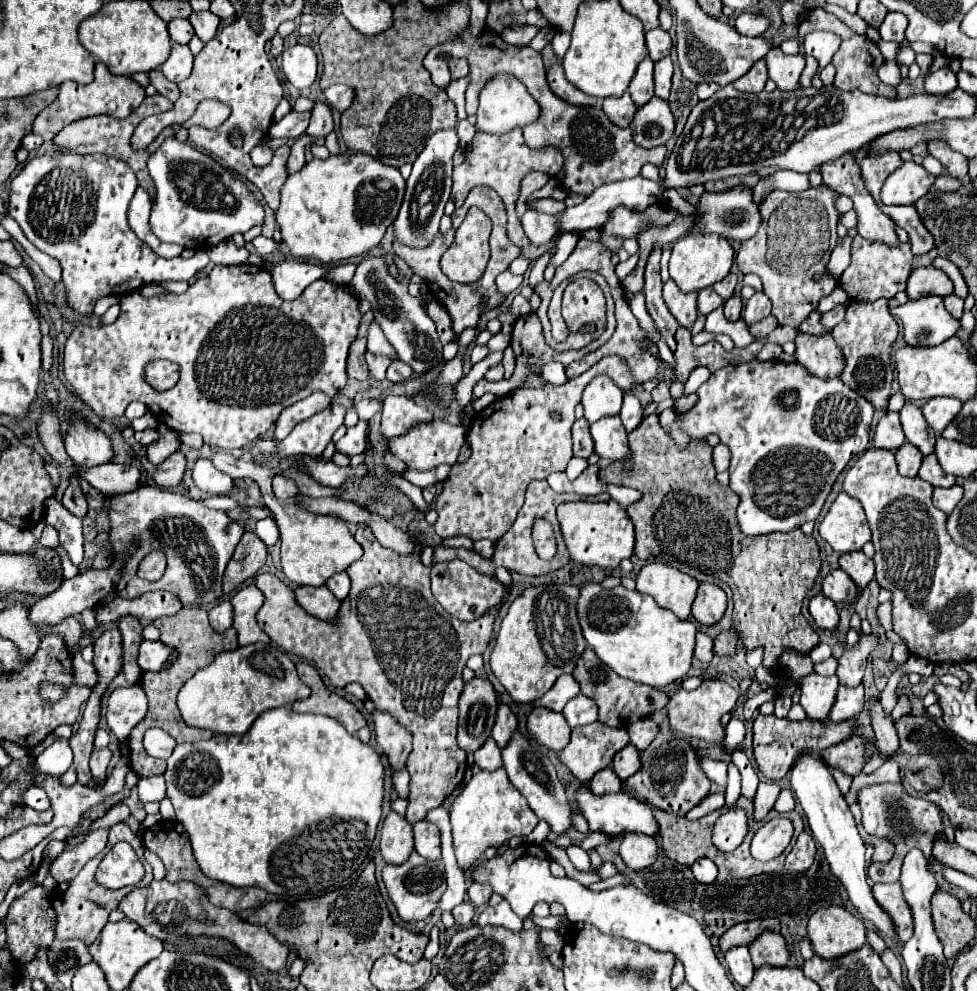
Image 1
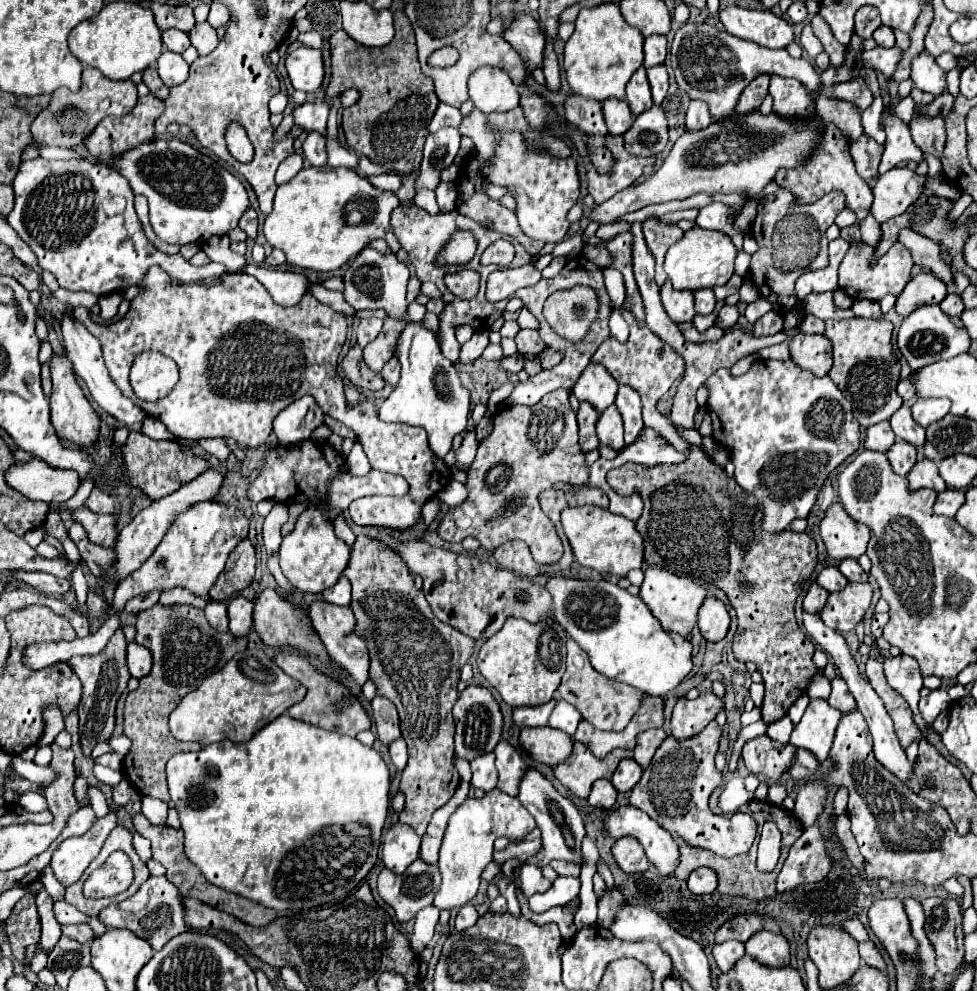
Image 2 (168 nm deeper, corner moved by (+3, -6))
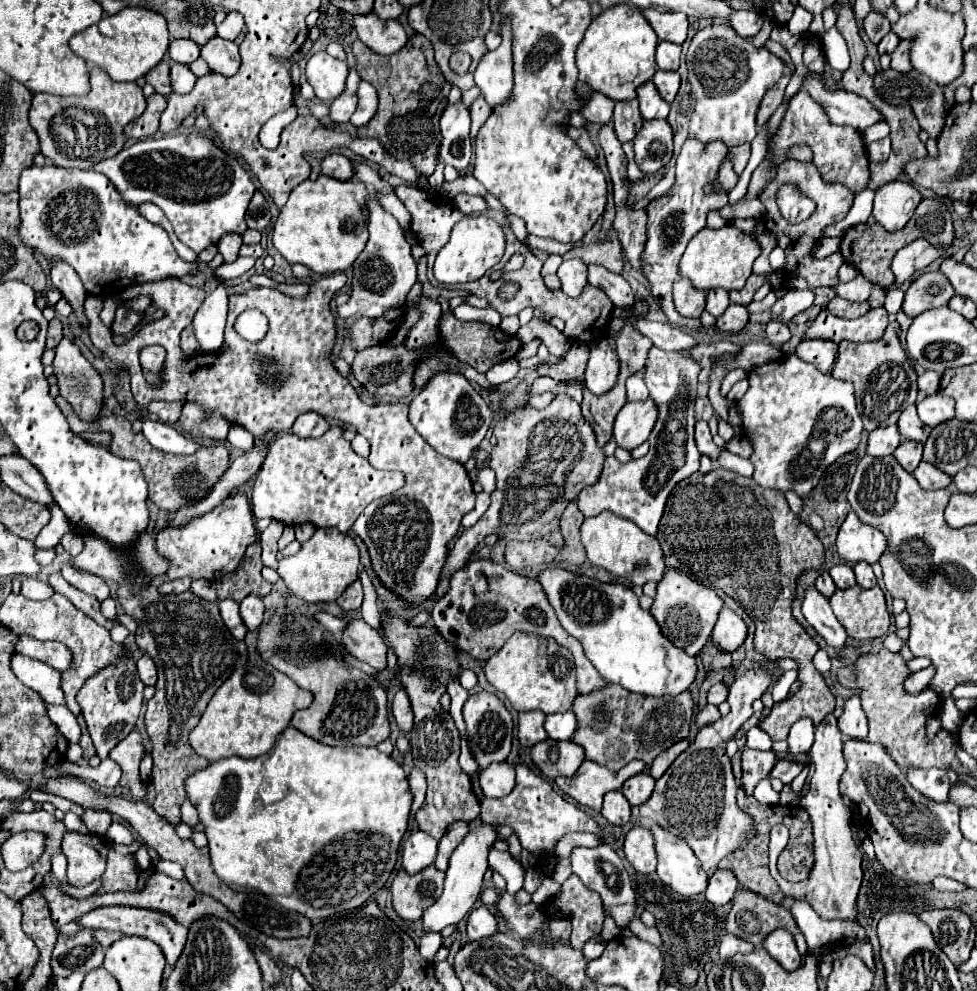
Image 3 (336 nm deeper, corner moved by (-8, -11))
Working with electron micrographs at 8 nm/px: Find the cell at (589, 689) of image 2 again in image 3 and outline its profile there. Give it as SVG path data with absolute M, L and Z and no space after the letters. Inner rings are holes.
M471 560L469 564L465 564L465 568L457 570L451 578L449 592L433 606L431 616L435 628L439 628L445 640L451 640L451 644L455 644L457 650L477 660L489 660L495 652L503 648L503 644L515 632L531 632L545 638L553 638L559 646L565 646L573 654L577 666L579 692L591 692L607 684L599 676L599 672L595 672L593 664L587 660L581 644L559 626L555 610L551 608L537 580L515 574L497 562Z

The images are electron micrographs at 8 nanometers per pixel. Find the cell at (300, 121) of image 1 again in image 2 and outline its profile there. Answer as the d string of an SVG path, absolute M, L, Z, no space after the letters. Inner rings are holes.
M324 99L306 101L304 105L294 109L294 125L302 127L304 131L320 131L326 133L326 119L328 119L328 103Z

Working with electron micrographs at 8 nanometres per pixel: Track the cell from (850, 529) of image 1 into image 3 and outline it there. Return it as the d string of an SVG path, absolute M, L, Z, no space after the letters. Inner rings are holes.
M849 512L843 526L837 534L837 554L849 564L857 564L861 560L875 564L887 548L887 540L883 532L873 526L863 524L855 512Z

